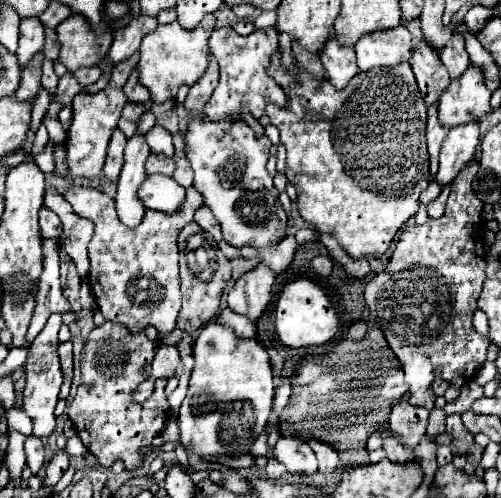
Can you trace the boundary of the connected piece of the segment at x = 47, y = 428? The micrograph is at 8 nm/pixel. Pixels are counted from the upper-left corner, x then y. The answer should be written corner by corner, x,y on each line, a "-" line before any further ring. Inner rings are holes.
51,315
43,327
43,331
33,339
31,347
29,347
29,355
25,361
25,369
27,369
27,383
25,383
25,391
23,391
23,411
31,417
33,421
33,435
35,437
49,437
55,429
55,405
57,405
57,395
59,395
59,387
61,387
61,367
59,367
59,357
57,357
57,333
59,333
59,325
61,325
61,315

